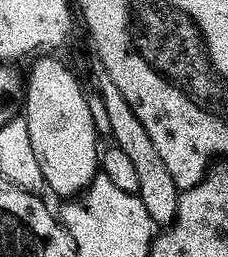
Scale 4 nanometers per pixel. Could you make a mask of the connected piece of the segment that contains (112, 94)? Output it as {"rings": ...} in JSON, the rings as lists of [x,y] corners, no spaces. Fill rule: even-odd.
{"rings":[[[107,75],[98,76],[97,88],[101,91],[101,104],[105,107],[105,120],[109,123],[110,134],[113,135],[112,143],[119,150],[123,150],[123,154],[129,155],[131,163],[135,165],[135,170],[139,173],[139,190],[136,195],[141,197],[143,206],[147,206],[147,214],[153,220],[154,225],[168,226],[172,224],[173,215],[177,212],[179,189],[175,186],[171,173],[167,171],[163,158],[159,158],[159,153],[155,151],[147,130],[143,130],[143,122],[135,118],[123,94],[119,94],[119,86],[115,86],[115,82],[111,82],[111,78]]]}

